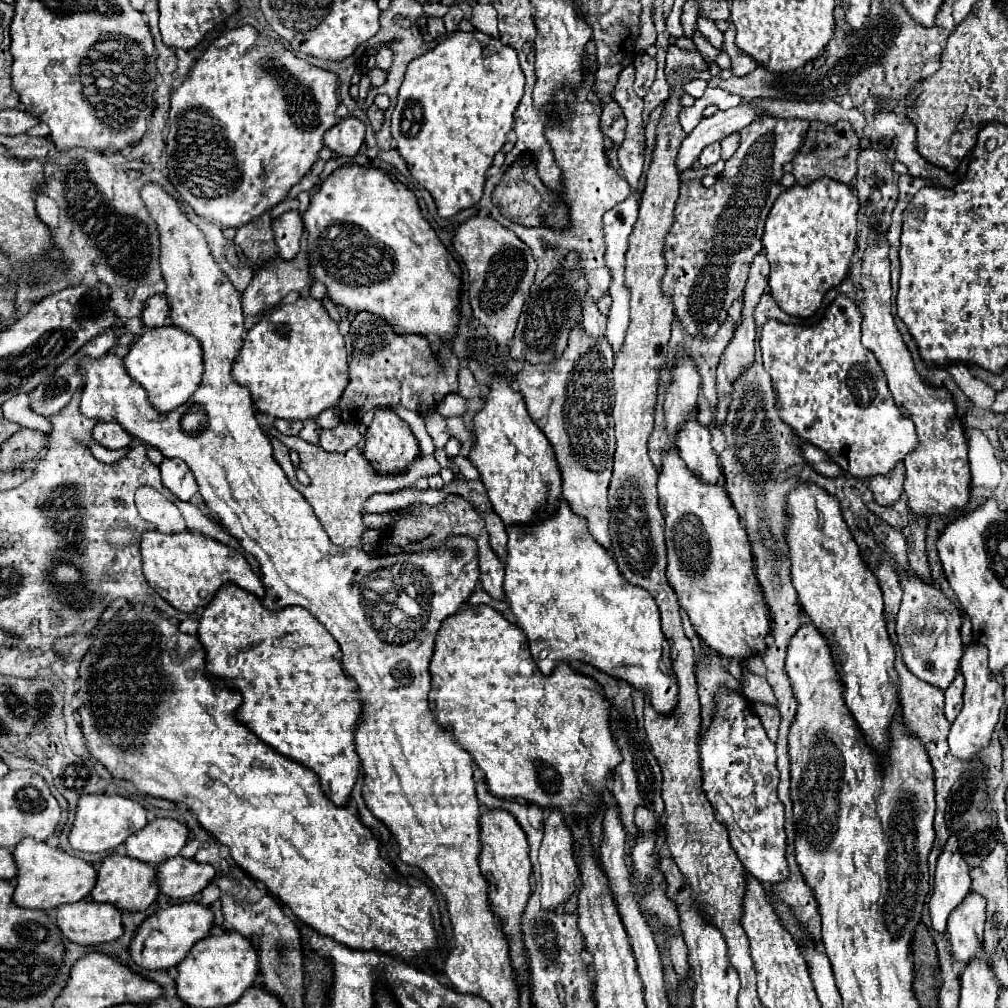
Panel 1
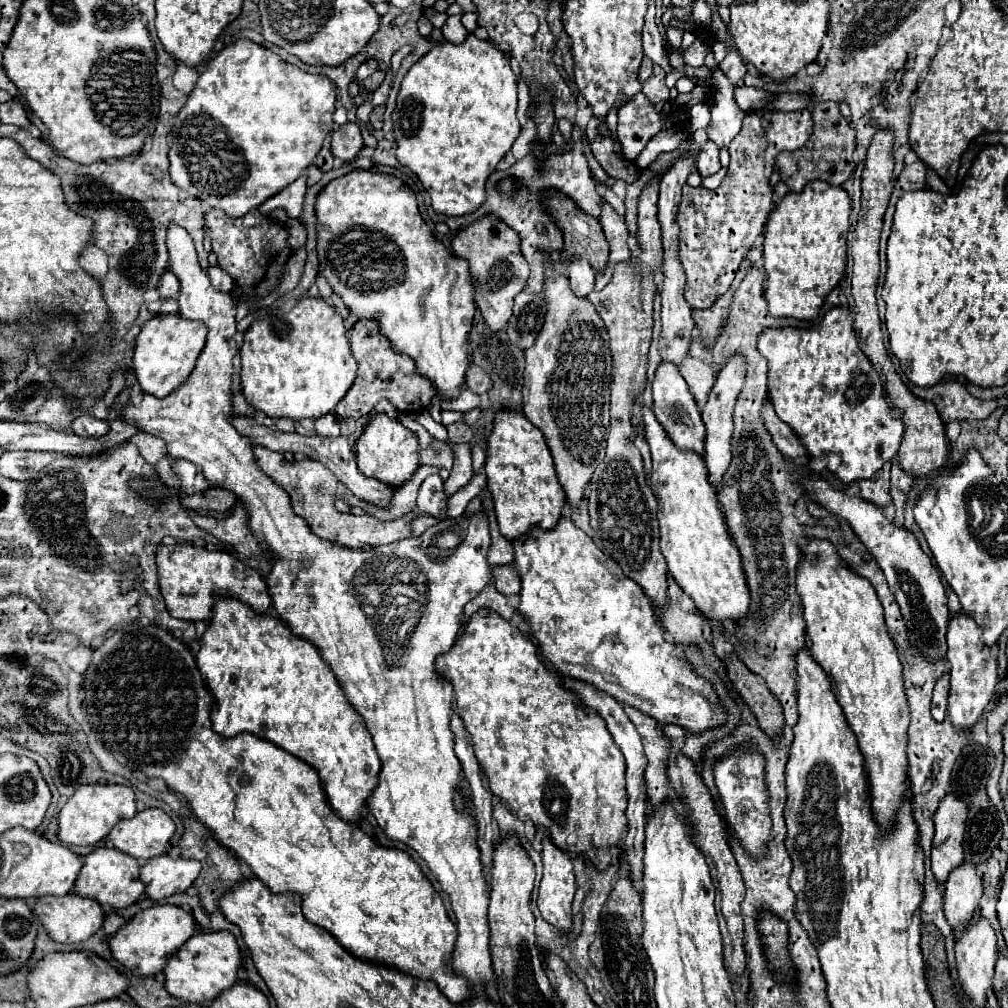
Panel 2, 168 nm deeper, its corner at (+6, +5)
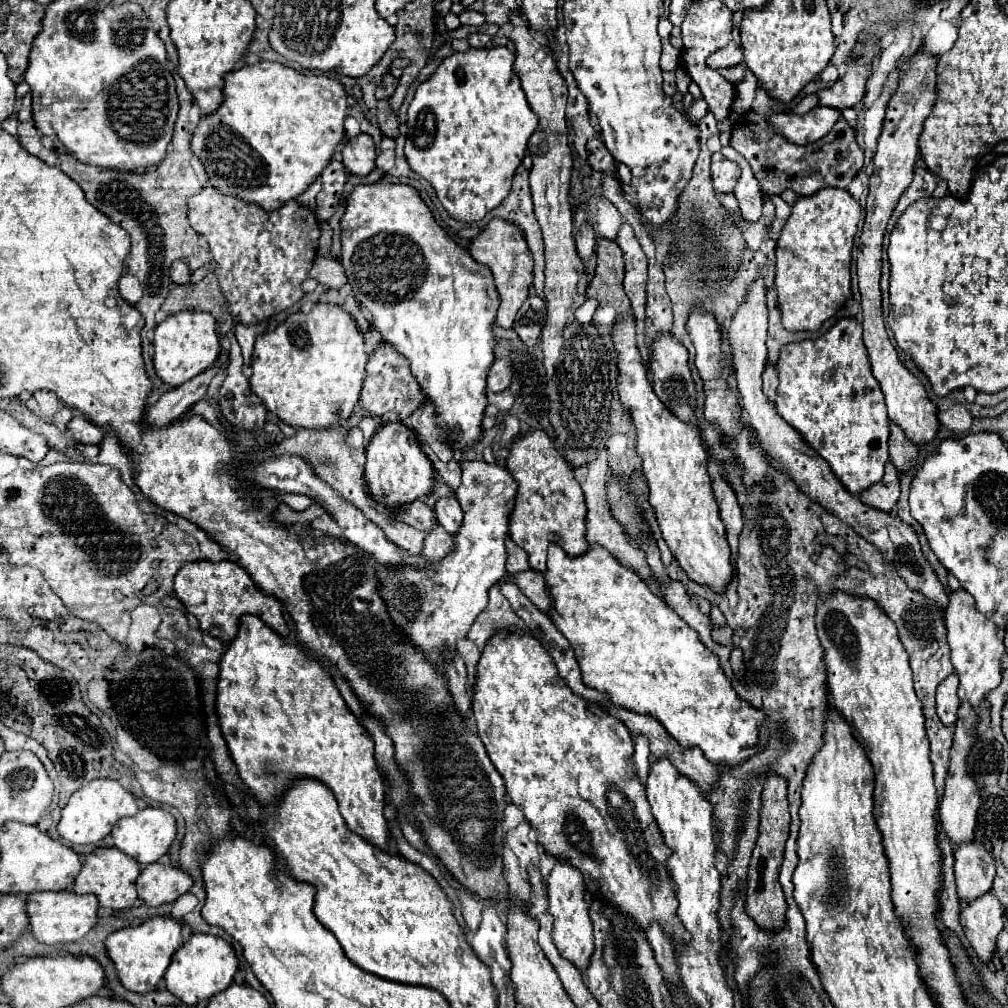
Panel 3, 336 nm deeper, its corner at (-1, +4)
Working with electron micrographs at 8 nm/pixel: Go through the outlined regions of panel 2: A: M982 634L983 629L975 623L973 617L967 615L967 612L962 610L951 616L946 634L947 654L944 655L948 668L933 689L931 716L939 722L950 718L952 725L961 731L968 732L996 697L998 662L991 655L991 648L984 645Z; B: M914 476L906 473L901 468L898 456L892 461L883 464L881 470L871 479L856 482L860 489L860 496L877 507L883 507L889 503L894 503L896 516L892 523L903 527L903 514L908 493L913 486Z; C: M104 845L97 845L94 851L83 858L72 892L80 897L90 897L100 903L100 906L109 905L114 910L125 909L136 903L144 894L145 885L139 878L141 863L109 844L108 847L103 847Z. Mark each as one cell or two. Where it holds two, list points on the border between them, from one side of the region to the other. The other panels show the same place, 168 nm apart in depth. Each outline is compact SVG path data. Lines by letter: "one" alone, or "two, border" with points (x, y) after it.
A: two, border (948, 667), (949, 689), (946, 705), (948, 717)
B: two, border (890, 461), (889, 494), (892, 501)
C: one

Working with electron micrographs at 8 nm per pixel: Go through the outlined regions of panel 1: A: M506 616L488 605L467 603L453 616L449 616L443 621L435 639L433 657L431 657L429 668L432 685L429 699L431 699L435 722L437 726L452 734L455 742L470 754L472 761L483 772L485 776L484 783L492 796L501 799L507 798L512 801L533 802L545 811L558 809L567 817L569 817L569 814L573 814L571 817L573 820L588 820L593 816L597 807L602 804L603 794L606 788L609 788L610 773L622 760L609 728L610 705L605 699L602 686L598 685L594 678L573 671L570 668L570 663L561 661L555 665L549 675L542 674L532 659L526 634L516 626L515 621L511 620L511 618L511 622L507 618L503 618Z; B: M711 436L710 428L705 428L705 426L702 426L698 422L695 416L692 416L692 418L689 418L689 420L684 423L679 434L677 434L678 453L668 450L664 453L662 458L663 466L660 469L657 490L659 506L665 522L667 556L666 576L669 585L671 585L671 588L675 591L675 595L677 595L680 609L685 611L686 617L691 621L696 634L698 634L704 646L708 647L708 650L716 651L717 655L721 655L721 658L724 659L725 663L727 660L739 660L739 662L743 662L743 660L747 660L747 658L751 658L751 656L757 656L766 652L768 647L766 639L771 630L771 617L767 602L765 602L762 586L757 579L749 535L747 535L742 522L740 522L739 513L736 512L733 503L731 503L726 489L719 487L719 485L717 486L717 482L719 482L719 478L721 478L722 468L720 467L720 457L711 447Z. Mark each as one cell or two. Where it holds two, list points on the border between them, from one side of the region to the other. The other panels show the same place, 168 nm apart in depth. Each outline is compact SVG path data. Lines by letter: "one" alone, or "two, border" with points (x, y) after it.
A: one
B: two, border (678, 453), (680, 459), (704, 483), (716, 485)

